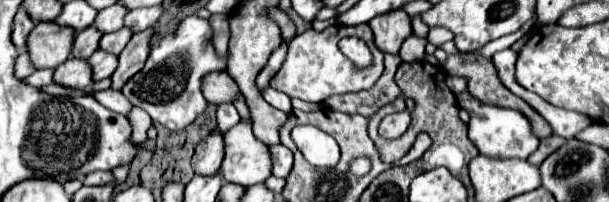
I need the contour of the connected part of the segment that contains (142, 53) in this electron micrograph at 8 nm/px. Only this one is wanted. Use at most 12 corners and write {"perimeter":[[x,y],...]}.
{"perimeter":[[152,27],[132,35],[118,55],[112,89],[144,67],[150,55]]}

